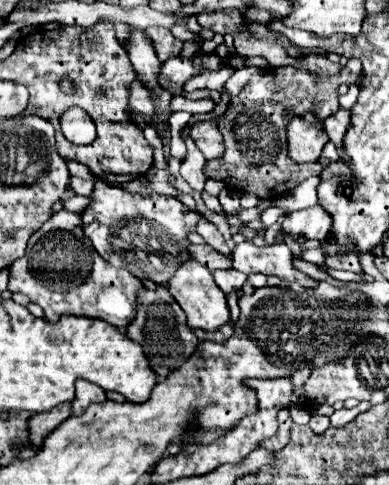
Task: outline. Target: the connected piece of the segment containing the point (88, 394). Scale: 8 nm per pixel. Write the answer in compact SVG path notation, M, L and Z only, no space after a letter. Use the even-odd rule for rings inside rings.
M77 380L75 386L77 386L77 396L71 404L71 414L73 416L81 416L87 410L87 406L93 404L93 402L105 402L107 400L105 390L101 386L95 386L87 380Z

